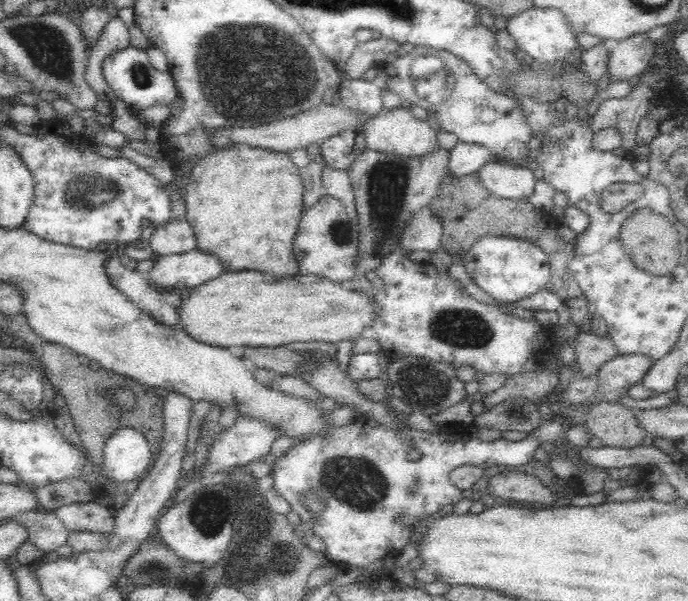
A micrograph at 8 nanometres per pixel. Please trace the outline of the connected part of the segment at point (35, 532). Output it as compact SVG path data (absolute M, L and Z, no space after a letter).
M48 510L44 514L40 512L20 512L12 516L14 522L22 524L28 530L28 540L36 544L38 550L46 552L56 552L58 548L68 544L68 536L72 534L64 524L60 524L58 516Z

